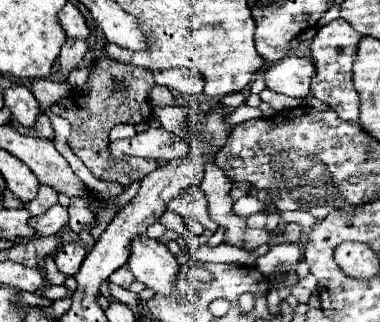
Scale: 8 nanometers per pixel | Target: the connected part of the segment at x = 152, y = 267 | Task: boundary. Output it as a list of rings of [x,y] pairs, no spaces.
[[[134,238],[130,246],[128,268],[134,278],[160,294],[174,292],[178,262],[166,244],[152,238]]]

